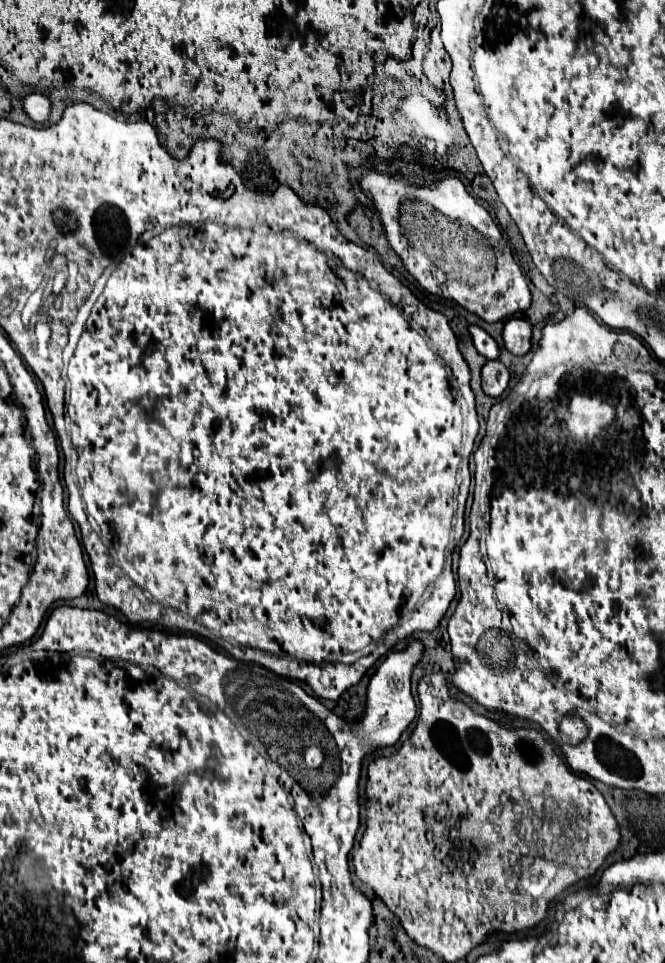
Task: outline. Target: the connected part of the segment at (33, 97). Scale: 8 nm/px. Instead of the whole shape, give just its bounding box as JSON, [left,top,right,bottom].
[25,93,51,123]

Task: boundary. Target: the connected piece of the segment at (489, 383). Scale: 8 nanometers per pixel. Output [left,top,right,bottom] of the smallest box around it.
[481,361,509,397]

